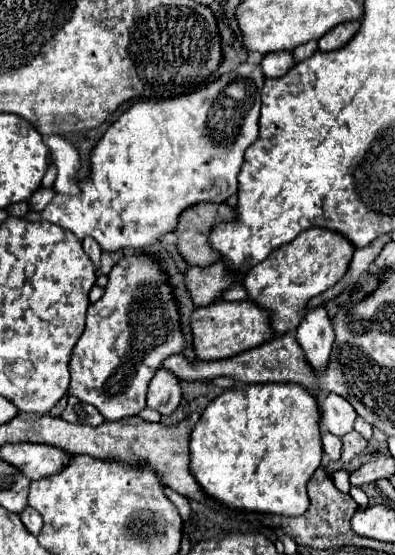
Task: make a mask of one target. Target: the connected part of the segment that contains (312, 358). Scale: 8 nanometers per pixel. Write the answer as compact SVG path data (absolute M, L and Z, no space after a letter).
M326 307L312 309L296 329L296 339L306 355L308 365L316 373L324 373L334 343L334 329Z

